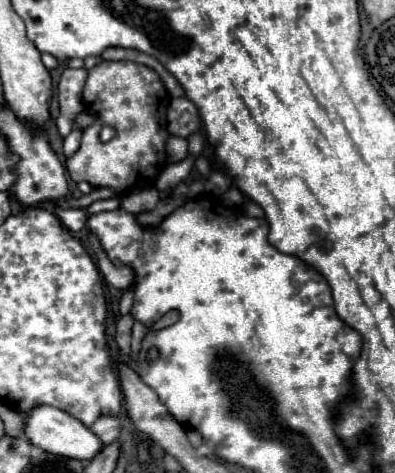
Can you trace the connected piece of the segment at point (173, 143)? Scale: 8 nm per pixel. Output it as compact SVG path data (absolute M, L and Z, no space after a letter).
M171 136L167 140L167 154L169 154L169 162L179 162L187 156L187 140L185 138L175 138Z

